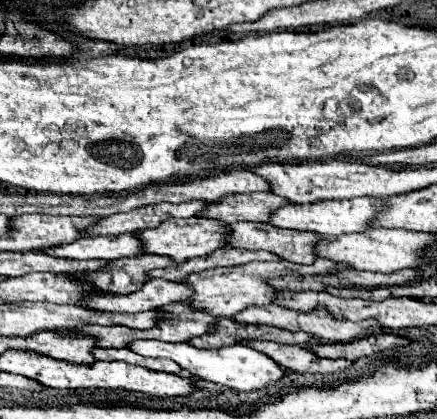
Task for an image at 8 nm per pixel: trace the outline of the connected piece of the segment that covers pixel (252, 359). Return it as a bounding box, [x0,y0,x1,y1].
[130,340,288,392]

